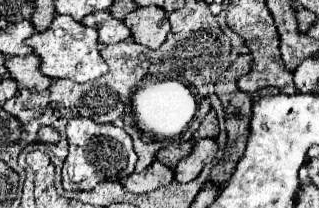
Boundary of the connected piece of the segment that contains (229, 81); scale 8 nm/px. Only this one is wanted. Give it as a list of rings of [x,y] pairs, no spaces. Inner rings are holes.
[[[244,53],[240,55],[230,67],[228,71],[216,81],[216,95],[218,99],[222,101],[224,105],[224,113],[226,113],[226,131],[228,131],[228,145],[226,145],[226,153],[228,157],[224,157],[214,169],[212,169],[212,175],[210,179],[218,185],[222,185],[224,181],[230,179],[234,167],[238,165],[238,161],[242,159],[242,153],[244,153],[244,147],[246,147],[246,139],[248,139],[248,127],[250,127],[250,119],[252,119],[252,101],[246,93],[242,93],[238,87],[236,87],[236,81],[246,75],[246,71],[252,69],[252,55],[250,53]]]

